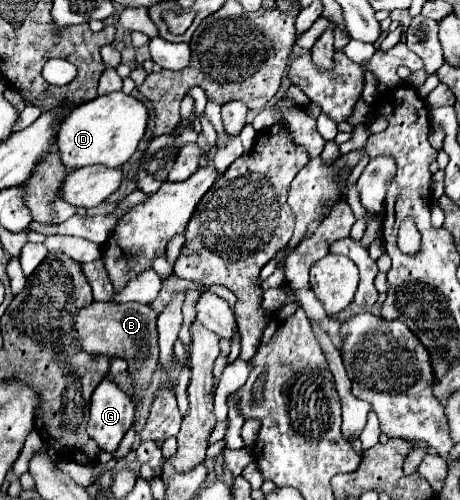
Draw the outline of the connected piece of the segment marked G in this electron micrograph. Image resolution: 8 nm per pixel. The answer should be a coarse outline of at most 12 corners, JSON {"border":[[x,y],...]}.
{"border":[[109,378],[91,396],[87,434],[115,452],[133,426],[131,398]]}

